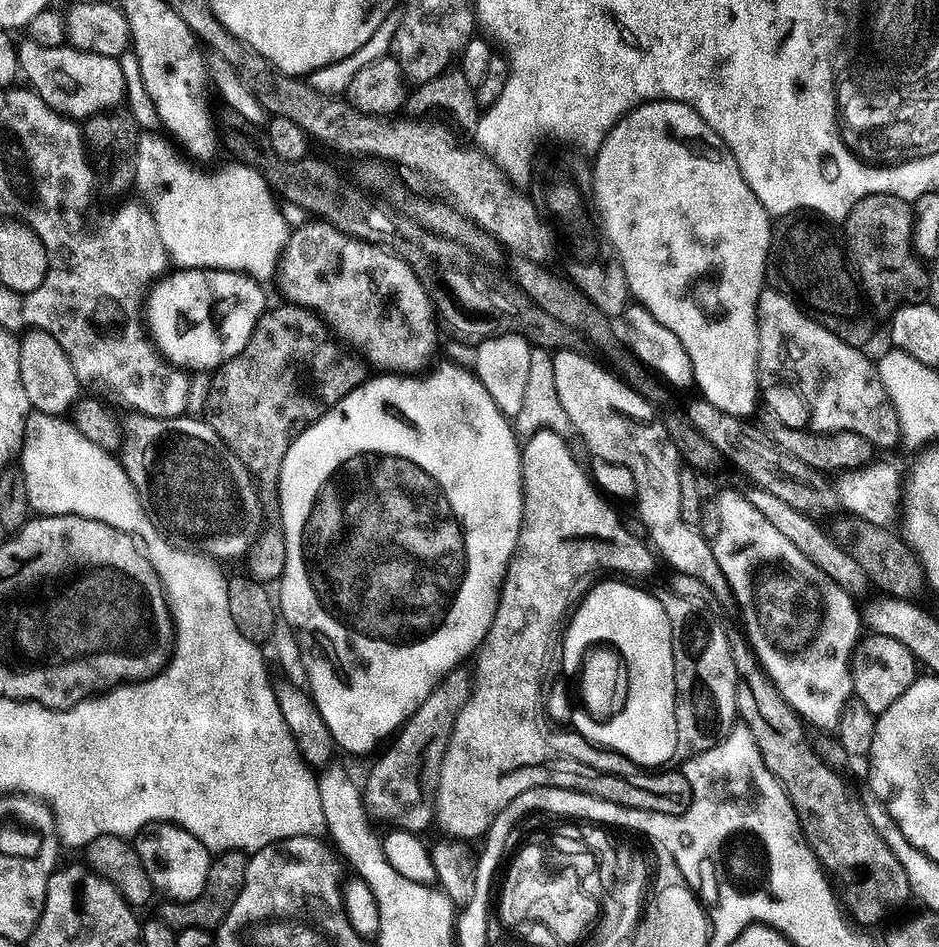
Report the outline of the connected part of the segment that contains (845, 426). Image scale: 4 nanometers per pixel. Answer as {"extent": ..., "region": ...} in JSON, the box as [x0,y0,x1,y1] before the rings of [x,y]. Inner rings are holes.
{"extent":[756,286,902,449],"region":[[[765,286],[756,307],[761,361],[776,372],[792,372],[797,381],[792,380],[802,386],[807,397],[811,431],[853,432],[862,434],[877,449],[894,447],[902,440],[900,419],[882,386],[875,363],[868,361],[859,347],[848,345],[820,320],[811,318],[816,319],[793,297],[775,286]]]}

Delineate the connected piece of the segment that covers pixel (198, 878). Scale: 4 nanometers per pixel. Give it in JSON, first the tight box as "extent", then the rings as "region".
{"extent":[134,820,213,900],"region":[[[157,820],[136,833],[134,847],[138,858],[142,858],[142,866],[146,866],[146,874],[150,874],[153,889],[159,895],[161,892],[161,897],[193,900],[202,894],[213,857],[206,846],[202,846],[202,842],[198,842],[198,838],[194,838],[194,834],[190,834],[186,828],[166,820]]]}

